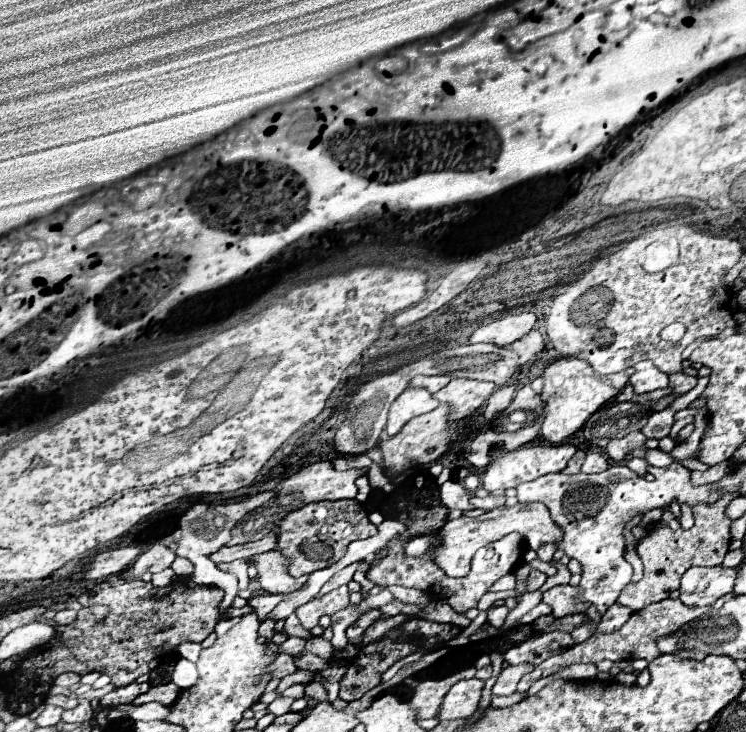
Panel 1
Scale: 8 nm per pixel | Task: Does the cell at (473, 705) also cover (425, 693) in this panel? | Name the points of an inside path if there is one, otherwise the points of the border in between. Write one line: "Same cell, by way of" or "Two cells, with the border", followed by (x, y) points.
Two cells, with the border (438, 716), (441, 705), (443, 704), (443, 699), (451, 690), (451, 687), (453, 687), (455, 683), (458, 683), (463, 679), (476, 678)

